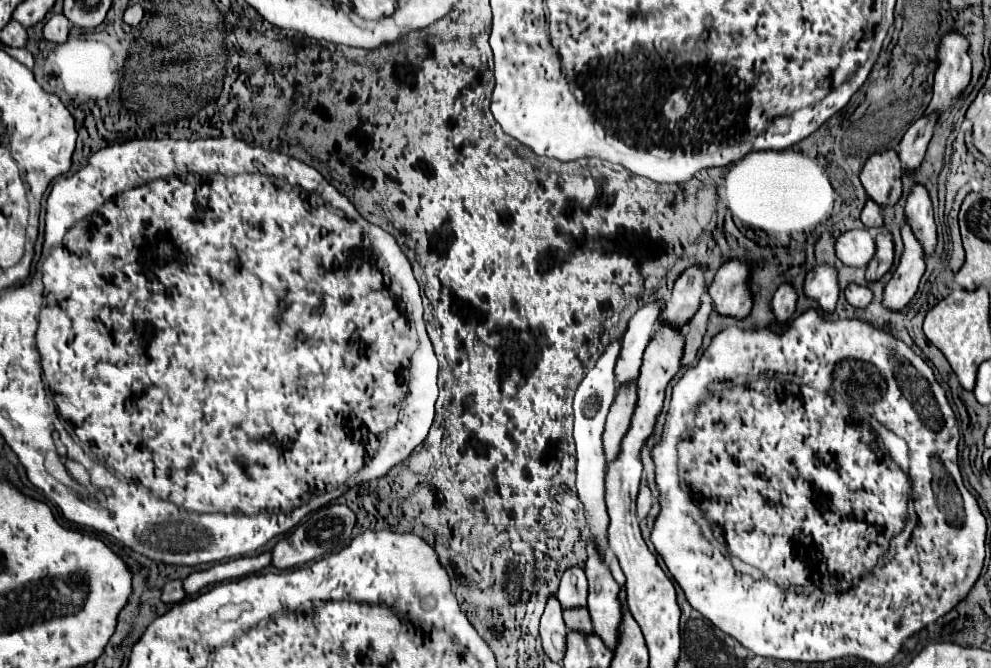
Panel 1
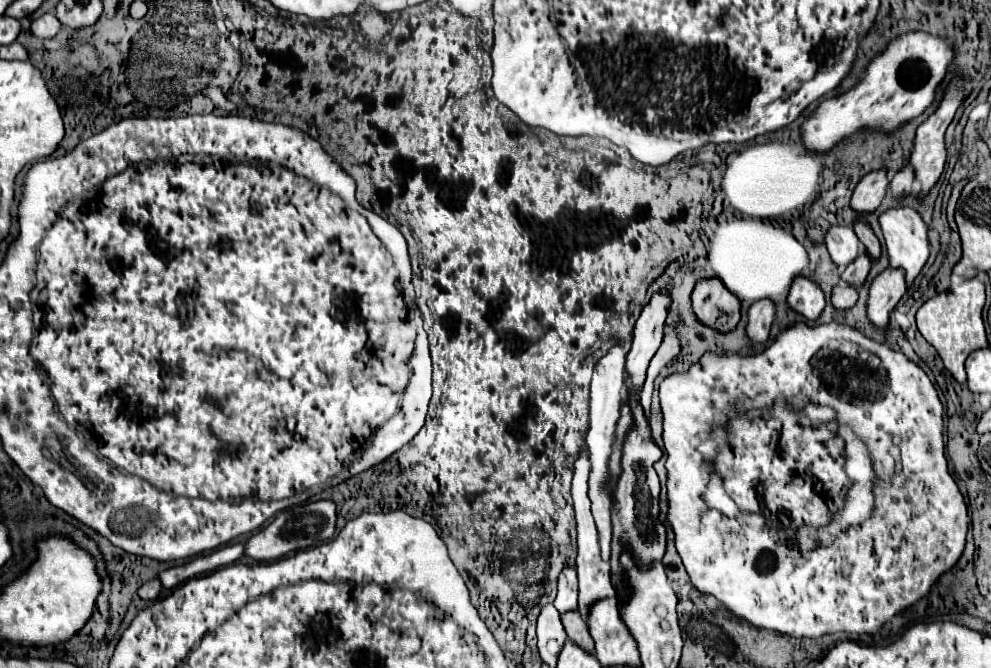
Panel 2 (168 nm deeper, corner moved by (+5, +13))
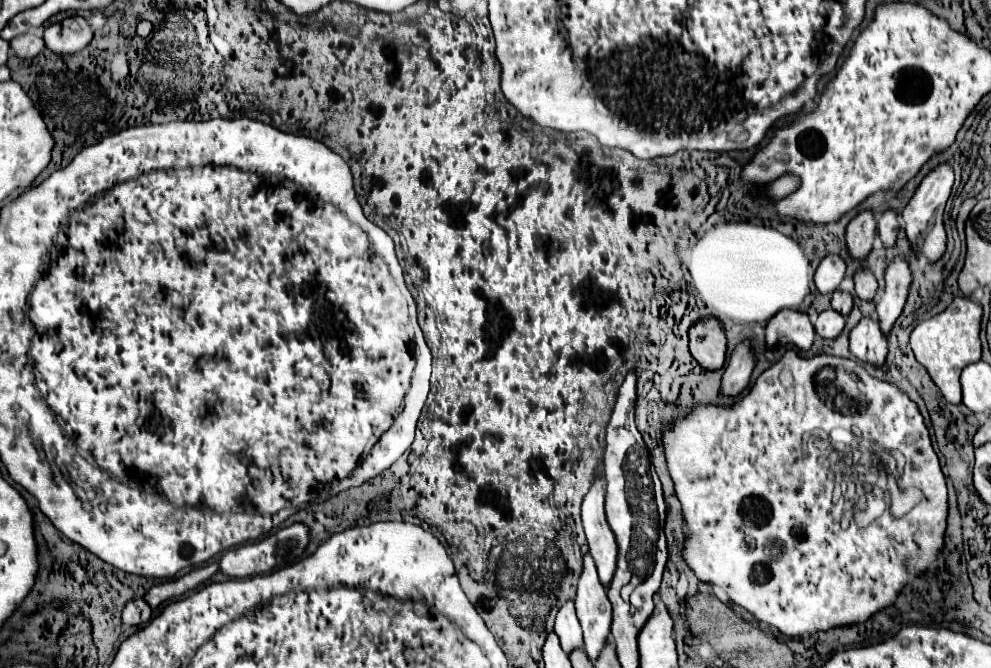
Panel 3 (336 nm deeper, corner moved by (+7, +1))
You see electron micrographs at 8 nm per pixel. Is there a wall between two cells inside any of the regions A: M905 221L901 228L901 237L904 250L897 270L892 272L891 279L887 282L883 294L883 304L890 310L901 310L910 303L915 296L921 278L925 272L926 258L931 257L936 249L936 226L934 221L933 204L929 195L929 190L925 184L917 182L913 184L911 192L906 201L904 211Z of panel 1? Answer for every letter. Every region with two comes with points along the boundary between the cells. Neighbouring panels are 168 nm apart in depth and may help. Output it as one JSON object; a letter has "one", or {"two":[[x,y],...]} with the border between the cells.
{"A":{"two":[[905,219],[922,246],[925,258]]}}

